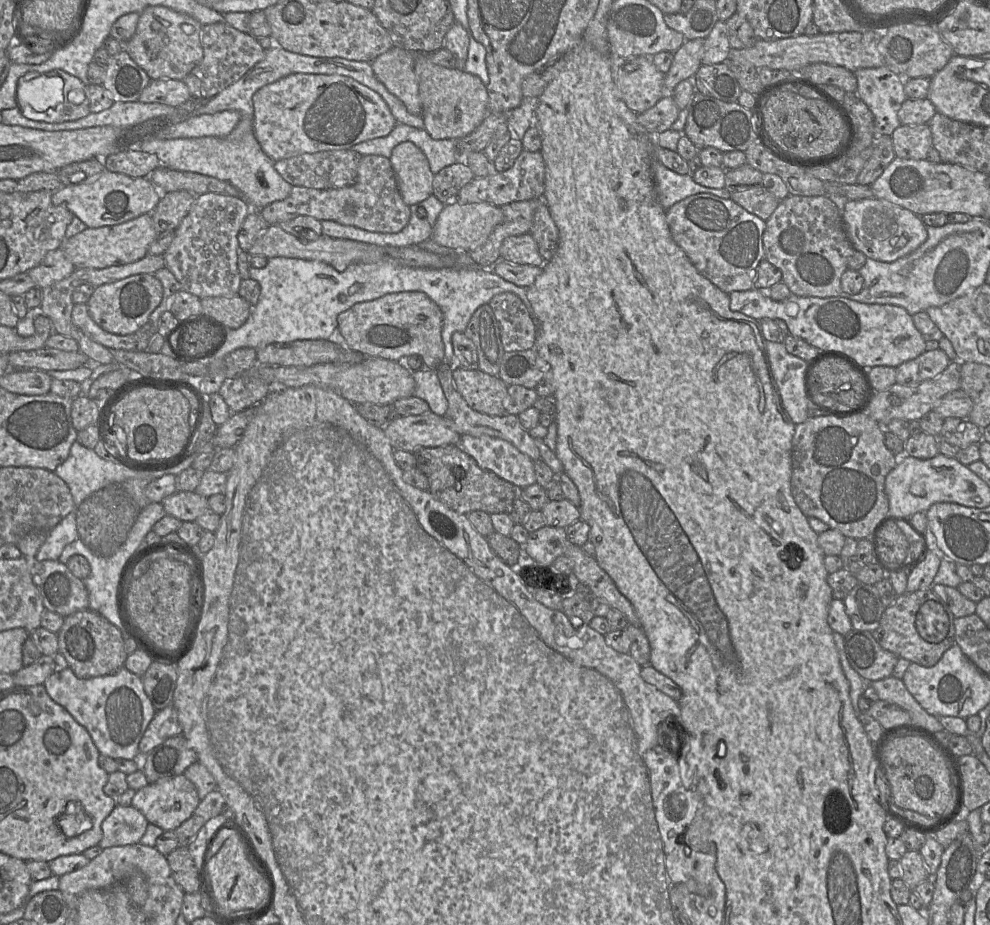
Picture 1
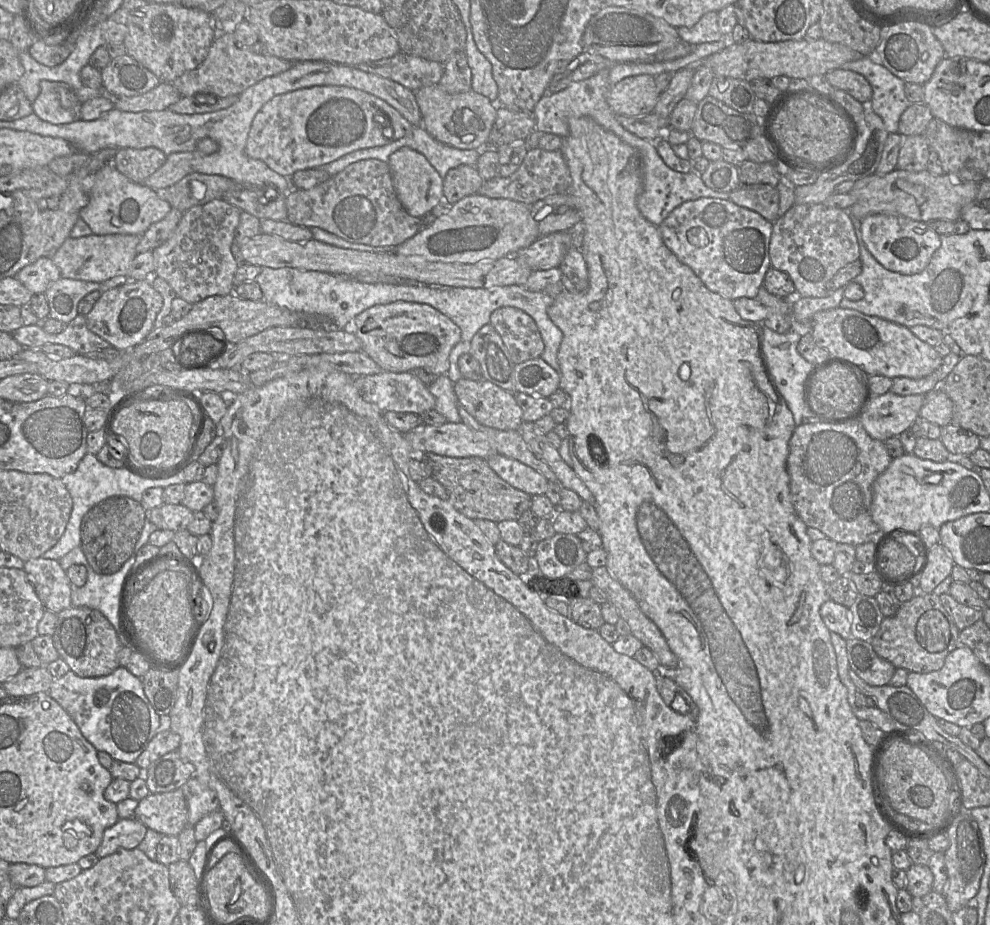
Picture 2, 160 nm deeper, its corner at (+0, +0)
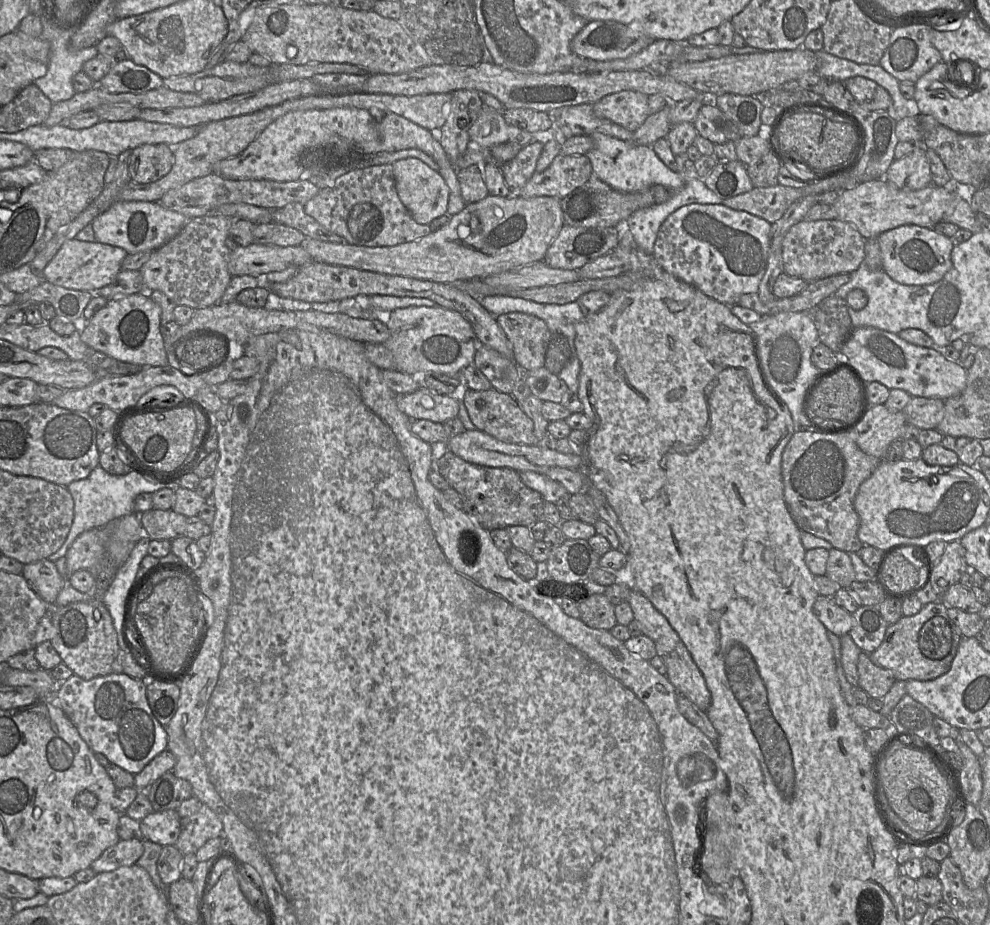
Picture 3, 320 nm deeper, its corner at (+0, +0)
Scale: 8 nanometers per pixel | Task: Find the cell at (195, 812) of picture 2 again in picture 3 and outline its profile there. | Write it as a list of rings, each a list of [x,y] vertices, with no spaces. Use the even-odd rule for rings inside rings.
[[[194,795],[178,808],[180,834],[175,843],[183,854],[195,854],[208,840],[223,833],[219,816]]]

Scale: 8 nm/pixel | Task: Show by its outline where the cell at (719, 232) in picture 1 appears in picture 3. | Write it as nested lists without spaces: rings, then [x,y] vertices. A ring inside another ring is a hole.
[[[693,203],[680,207],[662,223],[653,256],[676,278],[720,303],[733,305],[740,296],[759,289],[770,253],[771,227],[760,217],[723,204]]]

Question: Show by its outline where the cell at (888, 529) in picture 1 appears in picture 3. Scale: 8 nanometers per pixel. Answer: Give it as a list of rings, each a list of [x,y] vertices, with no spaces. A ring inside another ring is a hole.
[[[886,552],[877,572],[877,581],[887,595],[900,595],[913,589],[918,580],[917,568],[899,552]]]

